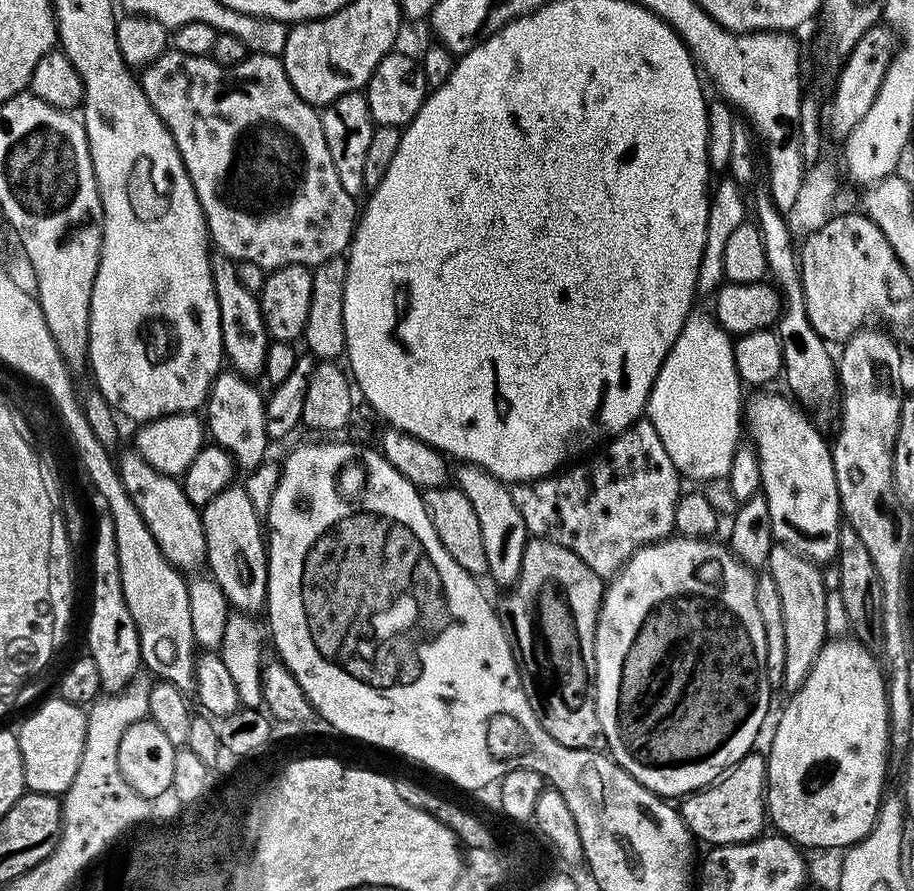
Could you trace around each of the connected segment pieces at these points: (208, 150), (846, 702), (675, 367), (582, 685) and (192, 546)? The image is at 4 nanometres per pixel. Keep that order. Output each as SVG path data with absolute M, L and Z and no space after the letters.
M169 50L149 64L139 73L138 79L150 106L162 118L162 122L170 130L174 142L178 146L178 154L190 174L190 182L198 194L198 202L204 211L204 220L208 224L208 234L213 245L216 244L223 255L237 262L245 260L254 262L266 270L285 268L291 264L307 264L315 266L335 256L344 256L348 245L352 243L352 234L358 223L357 197L346 194L342 182L338 182L338 170L334 170L334 162L330 158L330 146L326 146L326 134L322 134L320 112L311 104L307 104L290 86L290 78L286 78L283 59L267 54L252 54L238 66L224 68L208 56L187 56L175 50Z
M855 638L849 640L829 639L822 646L806 682L798 691L787 697L788 705L772 732L772 745L766 751L766 763L768 766L768 786L766 789L766 816L777 833L788 837L793 844L804 850L817 850L822 848L838 848L847 850L867 836L869 830L876 825L876 815L880 813L880 805L885 799L884 779L888 776L890 759L888 752L888 690L886 687L886 676L881 665L876 665L876 660L865 645Z
M693 310L682 326L682 334L678 334L674 346L670 346L670 350L658 370L658 378L654 382L652 393L648 399L646 418L654 426L654 430L658 430L658 438L662 438L662 446L666 446L666 454L670 454L670 462L674 462L674 466L680 471L681 477L688 479L689 476L692 480L700 480L699 482L723 480L727 477L728 471L730 470L730 462L734 462L734 454L742 440L742 396L740 400L742 381L738 370L734 366L733 343L733 337L717 322L715 315L713 315L711 311L700 312L700 310Z
M532 538L522 554L522 570L509 591L513 592L504 600L504 608L509 616L507 619L514 633L514 648L518 653L520 687L523 688L530 702L530 710L534 710L534 718L538 718L544 735L549 736L552 742L562 742L562 746L567 748L600 750L605 747L602 726L596 717L596 701L593 699L594 680L590 675L596 623L605 587L605 581L594 574L594 570L590 570L586 562L582 562L579 551L564 548L552 540Z
M135 450L121 451L118 456L118 467L122 486L126 486L126 494L138 506L138 514L146 522L150 534L154 534L154 542L162 550L164 557L181 570L196 568L205 563L206 534L200 521L201 509L196 508L186 498L183 483L177 477L167 476L150 466L146 458L142 458Z

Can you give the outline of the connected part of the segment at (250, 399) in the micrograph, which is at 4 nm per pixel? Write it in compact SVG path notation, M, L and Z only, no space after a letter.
M224 370L213 382L206 401L207 435L220 448L224 448L230 453L237 469L248 474L266 460L269 455L267 454L268 446L270 446L266 430L266 414L264 413L266 396L264 392L260 393L255 388L256 386L245 376L239 376L238 373L231 370Z

